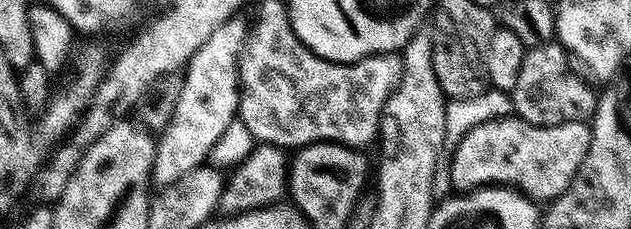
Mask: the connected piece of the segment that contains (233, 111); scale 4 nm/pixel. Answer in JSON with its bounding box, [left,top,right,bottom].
[151,17,247,189]

